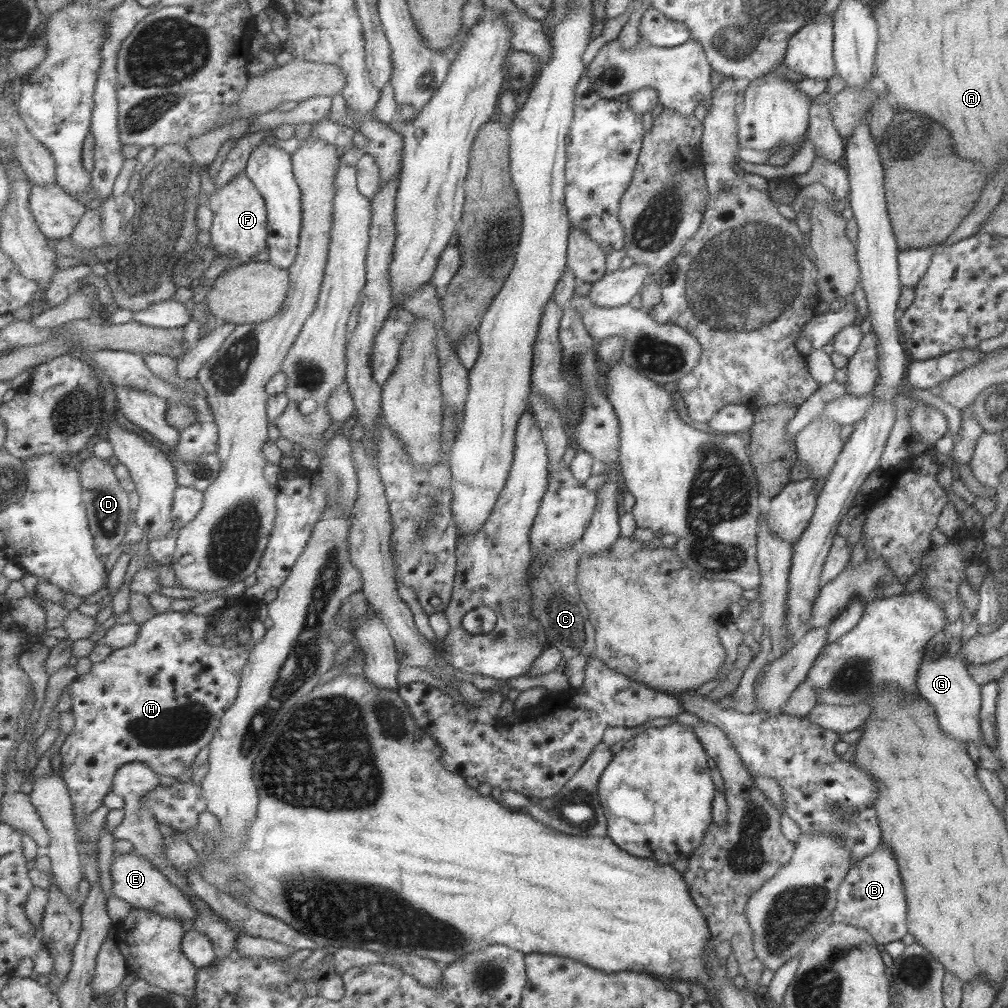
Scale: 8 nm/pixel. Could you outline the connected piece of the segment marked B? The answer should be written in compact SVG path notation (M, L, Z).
M880 842L876 849L851 865L836 894L836 903L831 911L832 922L843 922L866 930L878 946L901 940L906 929L907 901L895 859L891 851Z

